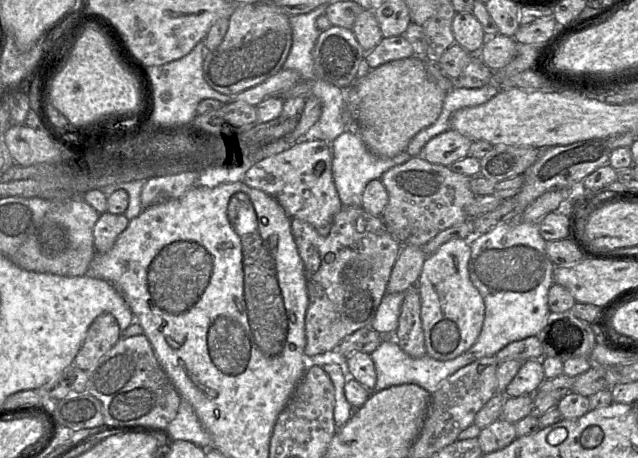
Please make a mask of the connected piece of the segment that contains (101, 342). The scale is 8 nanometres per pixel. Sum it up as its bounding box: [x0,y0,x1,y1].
[73,313,121,371]

